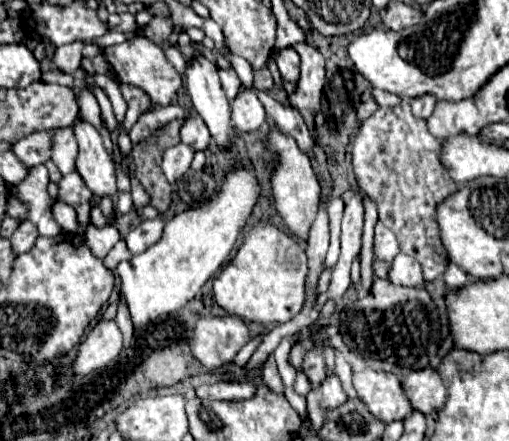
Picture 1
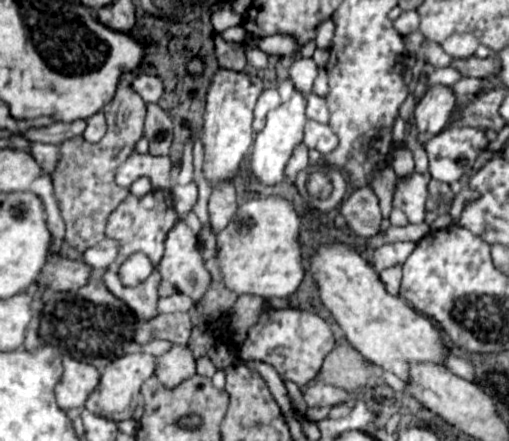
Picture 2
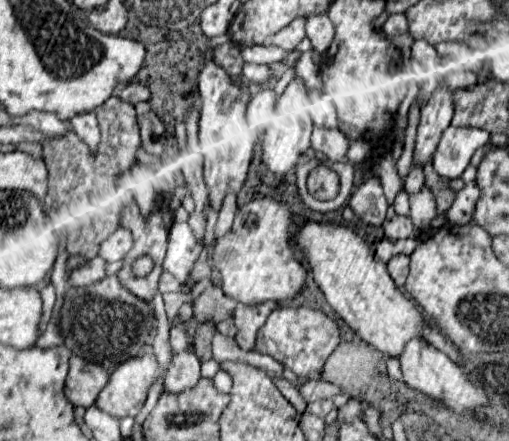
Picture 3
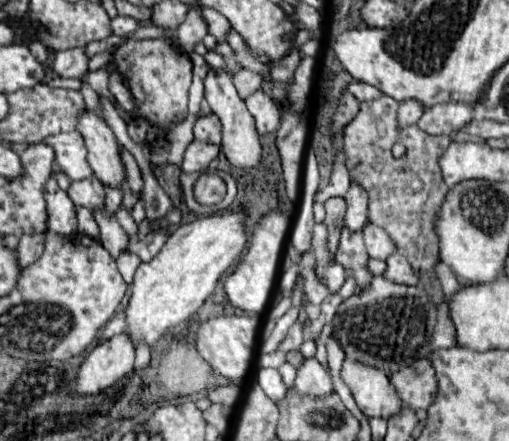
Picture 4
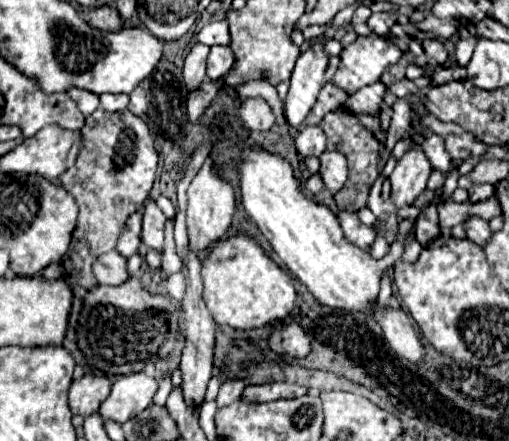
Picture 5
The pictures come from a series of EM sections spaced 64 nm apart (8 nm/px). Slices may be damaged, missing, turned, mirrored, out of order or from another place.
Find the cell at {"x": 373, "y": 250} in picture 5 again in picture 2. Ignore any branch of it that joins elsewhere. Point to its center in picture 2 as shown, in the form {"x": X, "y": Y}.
{"x": 392, "y": 278}

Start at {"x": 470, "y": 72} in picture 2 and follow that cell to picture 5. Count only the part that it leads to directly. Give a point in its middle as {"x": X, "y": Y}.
{"x": 437, "y": 55}

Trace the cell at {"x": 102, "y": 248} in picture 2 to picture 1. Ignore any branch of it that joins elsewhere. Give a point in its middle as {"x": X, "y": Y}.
{"x": 385, "y": 243}

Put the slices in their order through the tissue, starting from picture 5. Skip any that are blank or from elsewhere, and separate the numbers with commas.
5, 1, 4, 3, 2

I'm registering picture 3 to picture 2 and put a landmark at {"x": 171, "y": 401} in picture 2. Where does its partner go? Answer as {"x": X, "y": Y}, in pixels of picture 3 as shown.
{"x": 177, "y": 398}

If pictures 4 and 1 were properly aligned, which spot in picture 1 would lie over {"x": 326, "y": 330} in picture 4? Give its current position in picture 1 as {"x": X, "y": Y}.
{"x": 343, "y": 334}

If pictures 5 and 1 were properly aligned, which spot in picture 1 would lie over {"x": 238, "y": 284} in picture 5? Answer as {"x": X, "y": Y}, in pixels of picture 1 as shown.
{"x": 270, "y": 284}

